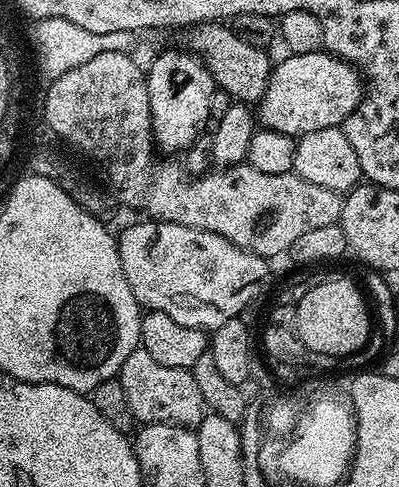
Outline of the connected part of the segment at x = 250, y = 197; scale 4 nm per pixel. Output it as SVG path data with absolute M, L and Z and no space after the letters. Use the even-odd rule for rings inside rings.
M106 51L82 63L82 67L66 71L66 75L54 80L46 89L48 120L72 144L80 145L85 159L104 168L104 173L108 176L109 183L116 188L122 204L141 209L144 212L141 214L153 221L173 221L179 225L222 235L222 239L233 241L238 247L265 259L273 259L279 253L287 254L294 239L306 235L306 231L318 231L318 227L339 222L344 197L330 191L330 187L318 187L318 183L302 179L295 171L282 175L265 175L253 165L241 163L217 168L201 177L192 177L183 164L176 162L175 165L172 162L175 160L164 159L159 165L152 140L148 78L142 65L140 69L139 63L128 56L127 52Z

